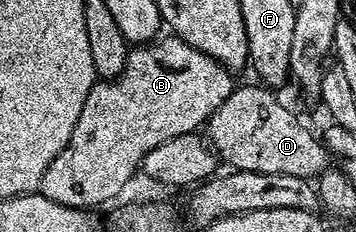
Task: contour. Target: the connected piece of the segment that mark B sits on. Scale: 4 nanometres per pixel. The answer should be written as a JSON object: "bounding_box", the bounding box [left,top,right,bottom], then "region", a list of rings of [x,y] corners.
{"bounding_box":[38,33,237,209],"region":[[[174,33],[165,35],[150,43],[132,46],[123,70],[115,78],[97,81],[93,89],[89,89],[81,117],[77,117],[77,125],[73,125],[73,137],[69,137],[69,145],[49,161],[49,169],[45,169],[45,177],[39,182],[38,194],[49,197],[49,201],[57,201],[57,205],[84,209],[96,209],[117,198],[130,185],[135,171],[137,175],[142,168],[149,149],[157,149],[157,145],[165,145],[165,141],[173,141],[173,137],[198,132],[225,97],[235,90],[237,83],[231,80],[232,72],[213,56],[189,45]]]}

